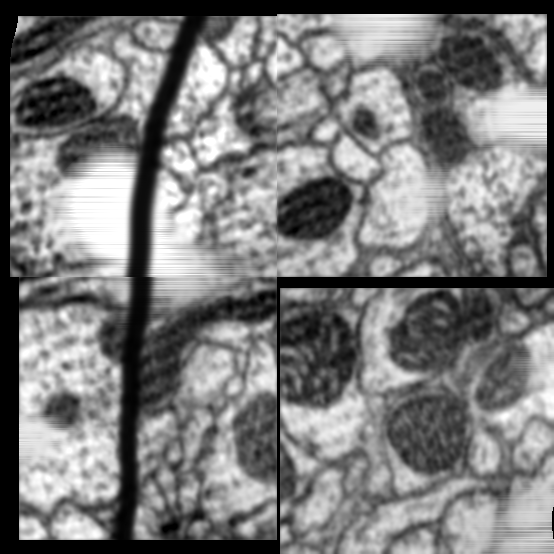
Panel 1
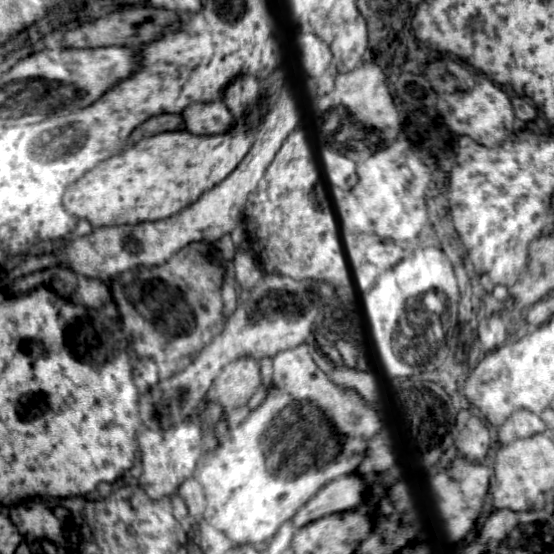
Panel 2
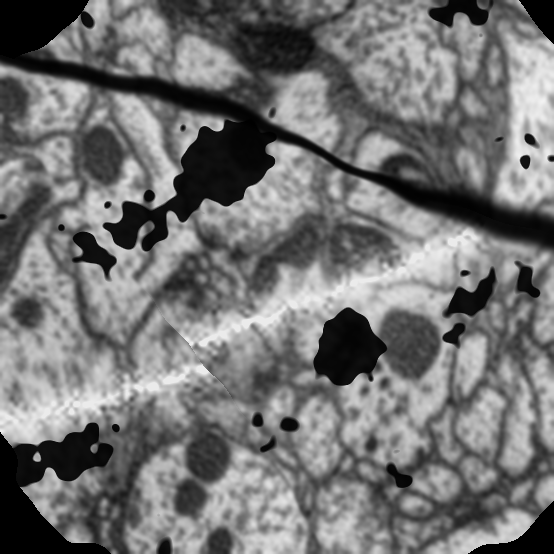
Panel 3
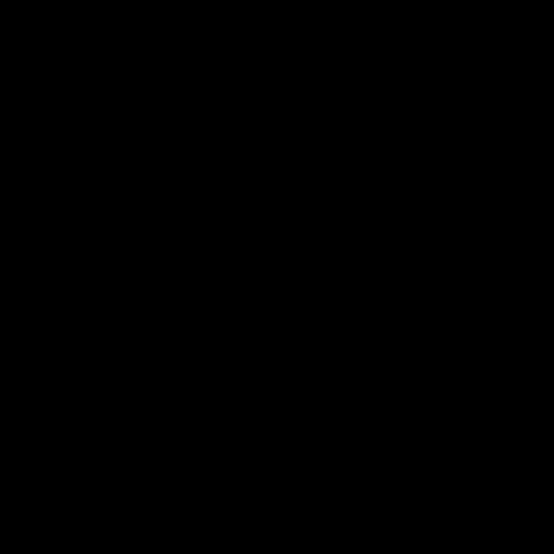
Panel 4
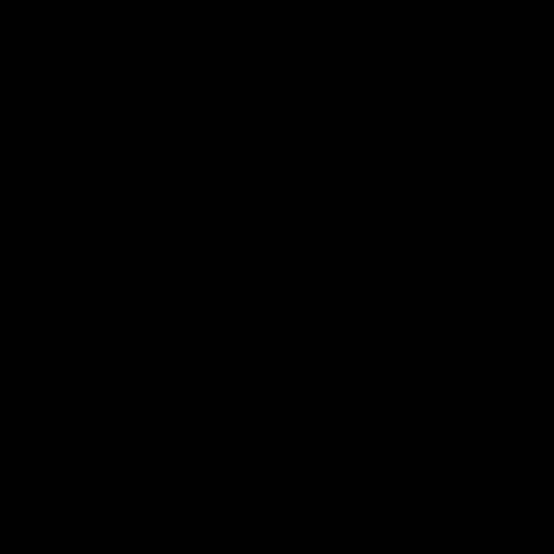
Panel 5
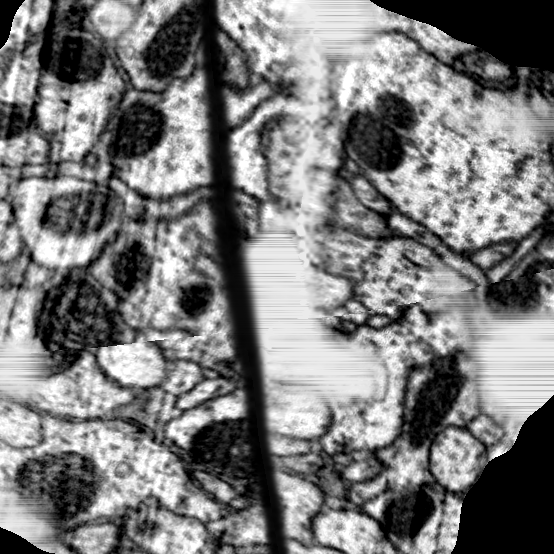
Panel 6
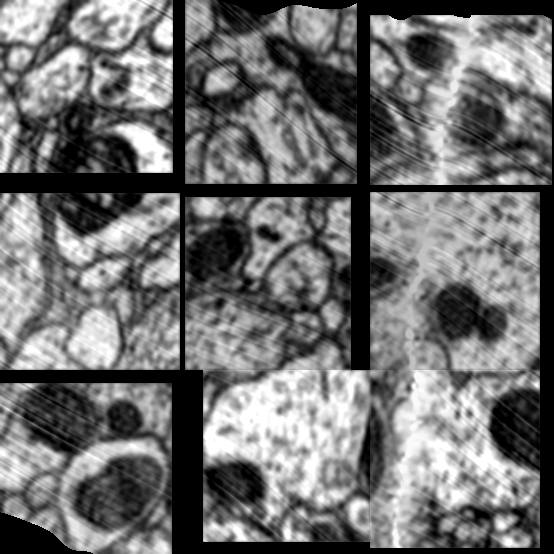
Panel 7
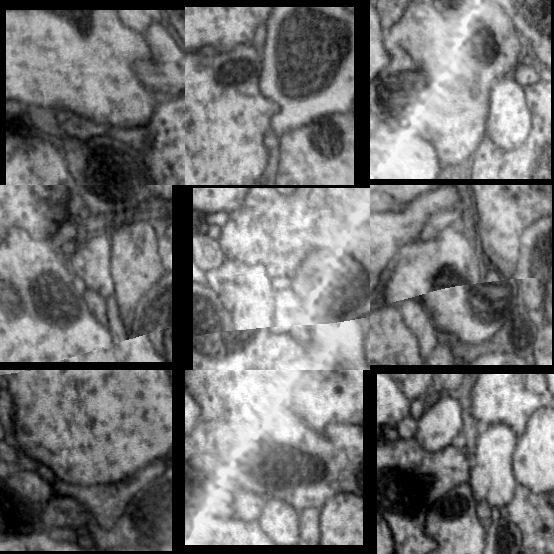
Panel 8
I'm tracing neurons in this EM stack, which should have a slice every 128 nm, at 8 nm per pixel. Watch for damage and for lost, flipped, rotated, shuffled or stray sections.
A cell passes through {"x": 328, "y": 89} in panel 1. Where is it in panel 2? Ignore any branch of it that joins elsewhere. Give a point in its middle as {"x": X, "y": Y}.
{"x": 326, "y": 82}

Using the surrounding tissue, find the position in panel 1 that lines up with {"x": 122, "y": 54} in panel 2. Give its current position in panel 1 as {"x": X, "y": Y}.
{"x": 141, "y": 66}

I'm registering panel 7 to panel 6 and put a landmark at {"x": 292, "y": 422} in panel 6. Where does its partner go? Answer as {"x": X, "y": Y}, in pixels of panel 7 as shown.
{"x": 230, "y": 148}

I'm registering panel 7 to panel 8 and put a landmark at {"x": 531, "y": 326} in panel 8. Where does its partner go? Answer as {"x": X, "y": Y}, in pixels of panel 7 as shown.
{"x": 61, "y": 124}

